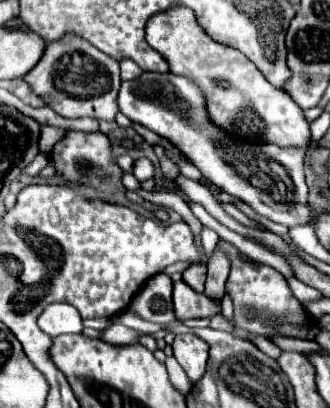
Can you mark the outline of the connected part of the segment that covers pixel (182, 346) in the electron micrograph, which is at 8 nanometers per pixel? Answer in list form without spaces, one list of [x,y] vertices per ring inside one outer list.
[[[186,333],[186,335],[178,335],[174,339],[172,349],[174,349],[174,357],[178,359],[178,363],[186,371],[186,375],[192,381],[198,381],[206,371],[208,343],[204,339],[200,339],[198,335]]]

